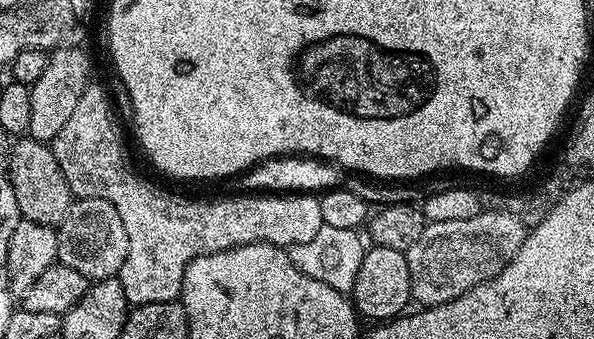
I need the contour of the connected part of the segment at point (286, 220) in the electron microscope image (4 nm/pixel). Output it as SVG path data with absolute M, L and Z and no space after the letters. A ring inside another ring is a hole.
M96 82L89 83L87 90L78 101L74 114L70 114L66 126L53 140L50 147L62 174L70 186L73 197L93 196L102 198L118 210L122 226L128 239L126 262L118 277L129 305L153 304L179 301L186 266L199 256L211 252L224 252L228 248L237 248L243 244L276 244L285 250L294 244L310 242L318 230L322 230L322 206L319 199L312 194L244 194L246 196L224 196L221 200L191 200L188 196L179 196L176 192L167 192L148 180L143 180L132 169L128 161L128 148L124 145L124 132L116 121L116 112L104 93L104 88Z

